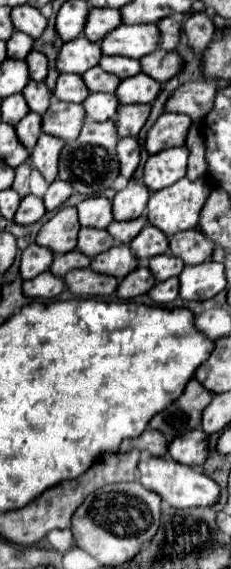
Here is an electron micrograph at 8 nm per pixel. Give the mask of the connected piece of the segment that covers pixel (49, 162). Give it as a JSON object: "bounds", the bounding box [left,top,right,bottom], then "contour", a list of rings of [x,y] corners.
{"bounds":[31,133,63,183],"contour":[[[41,133],[37,145],[31,151],[31,165],[43,175],[47,183],[53,183],[57,177],[57,161],[59,161],[59,149],[63,147],[63,141],[57,137]]]}

